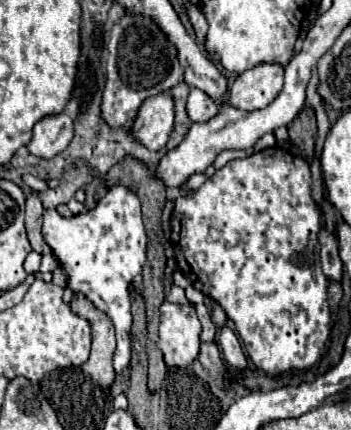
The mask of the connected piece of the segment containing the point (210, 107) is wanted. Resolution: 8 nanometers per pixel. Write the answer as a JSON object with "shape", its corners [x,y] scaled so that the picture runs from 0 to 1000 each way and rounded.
{"shape":[[[544,205],[533,228],[533,265],[550,284],[590,284],[618,265],[618,242],[567,205]]]}

